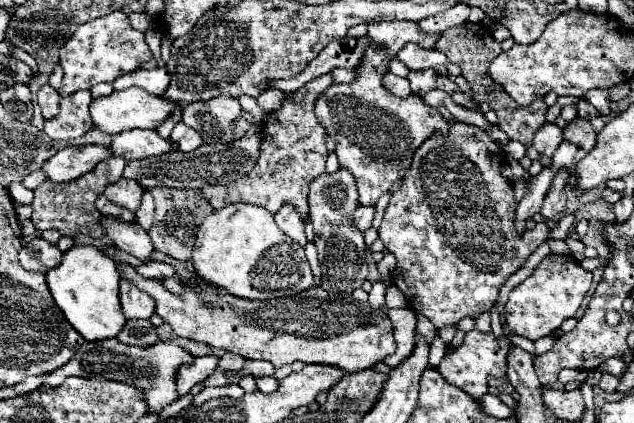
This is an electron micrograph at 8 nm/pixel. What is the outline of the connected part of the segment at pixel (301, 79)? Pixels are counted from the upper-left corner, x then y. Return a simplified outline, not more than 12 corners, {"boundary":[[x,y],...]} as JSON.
{"boundary":[[350,37],[332,41],[288,83],[276,85],[284,93],[298,91],[308,81],[334,67],[354,69],[370,39]]}

